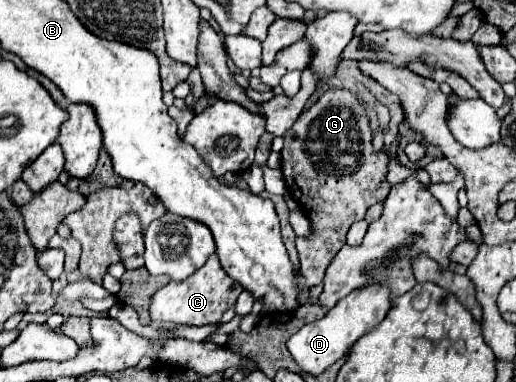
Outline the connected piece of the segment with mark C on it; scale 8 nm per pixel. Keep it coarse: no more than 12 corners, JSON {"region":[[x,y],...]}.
{"region":[[217,253],[151,299],[151,319],[219,323],[241,285]]}

